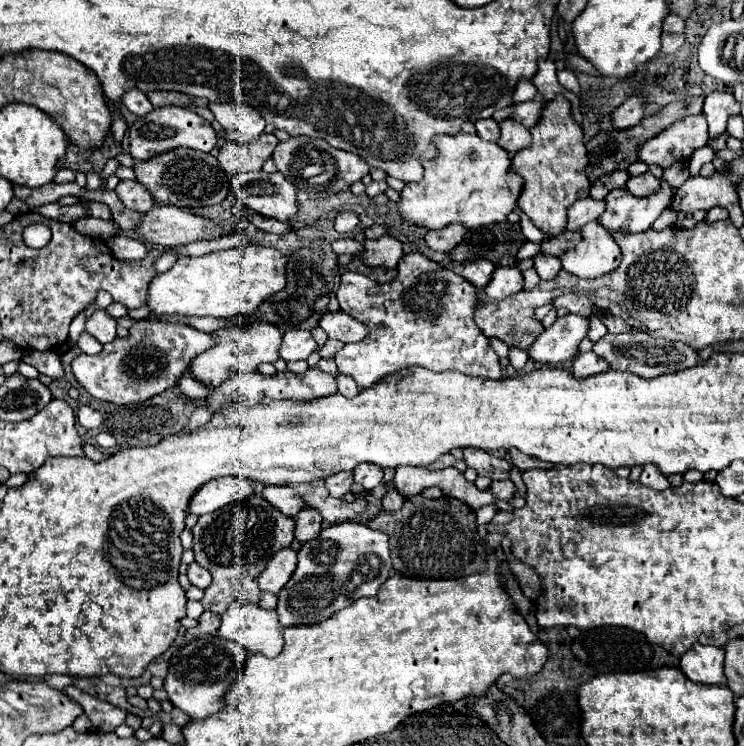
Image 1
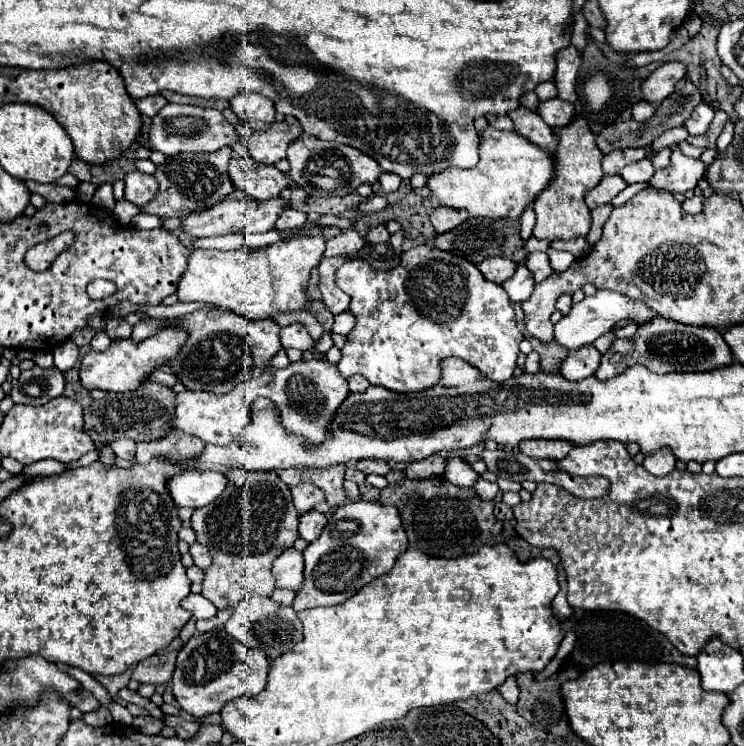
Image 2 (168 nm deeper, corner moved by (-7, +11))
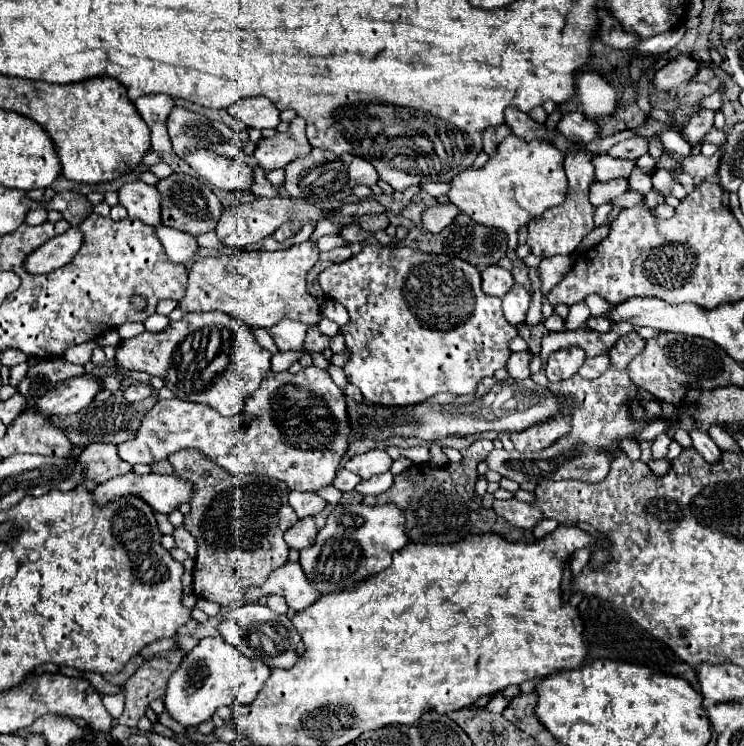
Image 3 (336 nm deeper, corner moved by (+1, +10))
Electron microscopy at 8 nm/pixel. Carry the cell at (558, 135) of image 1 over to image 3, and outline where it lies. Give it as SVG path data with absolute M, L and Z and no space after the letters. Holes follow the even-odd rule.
M585 148L581 150L569 150L565 154L565 172L567 172L567 194L565 194L565 202L559 206L549 208L545 214L541 214L541 218L531 218L531 222L527 224L527 244L531 246L533 254L545 254L545 256L555 256L555 254L571 254L581 238L585 234L589 234L595 226L593 226L593 212L595 208L591 206L587 194L589 194L589 186L595 180L595 170L593 170L593 154L587 152Z

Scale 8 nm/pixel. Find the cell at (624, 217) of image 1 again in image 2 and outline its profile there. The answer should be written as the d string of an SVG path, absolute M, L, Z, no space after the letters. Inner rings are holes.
M671 145L671 151L671 165L655 171L651 187L659 187L669 193L685 193L689 189L695 189L697 183L705 177L707 165L701 159L683 155L677 145Z

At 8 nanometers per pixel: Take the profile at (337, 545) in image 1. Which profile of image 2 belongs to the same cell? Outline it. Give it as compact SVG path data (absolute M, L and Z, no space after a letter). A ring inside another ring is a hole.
M355 501L355 503L347 503L341 505L331 519L327 521L321 537L313 543L307 545L305 549L305 585L303 589L297 593L293 609L295 611L303 611L303 609L311 609L311 607L321 607L321 605L337 605L347 601L349 597L353 597L363 585L371 583L373 579L389 573L399 557L399 553L403 553L407 549L407 535L405 529L401 525L401 517L399 517L399 509L393 505L381 505L379 501Z

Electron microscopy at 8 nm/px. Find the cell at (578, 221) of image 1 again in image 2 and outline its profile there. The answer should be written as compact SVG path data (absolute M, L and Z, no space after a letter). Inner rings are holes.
M605 175L605 177L601 179L601 183L585 195L585 203L589 205L589 209L595 209L595 207L599 207L599 205L609 203L609 201L611 201L613 197L617 197L617 193L621 193L625 187L627 187L627 183L623 181L621 175Z

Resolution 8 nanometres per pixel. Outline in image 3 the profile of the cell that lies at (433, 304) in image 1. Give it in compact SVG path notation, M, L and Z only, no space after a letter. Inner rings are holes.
M363 246L359 254L355 254L353 258L341 262L341 264L333 264L329 268L325 268L319 274L319 284L321 290L325 292L325 296L333 298L335 302L339 302L341 306L347 308L349 312L349 322L341 328L341 334L345 336L345 346L349 350L349 362L345 362L343 372L347 376L347 380L351 384L355 384L367 402L373 404L417 404L423 402L427 398L431 398L437 392L451 392L451 394L471 394L477 388L477 382L485 376L493 376L497 368L503 368L509 360L509 356L513 354L509 348L509 342L517 336L517 328L509 322L505 322L503 310L501 310L501 298L489 298L483 290L481 290L481 274L475 266L471 266L469 262L461 260L461 258L449 258L449 256L437 256L437 254L425 254L419 250L411 250L411 248L387 248L387 246Z

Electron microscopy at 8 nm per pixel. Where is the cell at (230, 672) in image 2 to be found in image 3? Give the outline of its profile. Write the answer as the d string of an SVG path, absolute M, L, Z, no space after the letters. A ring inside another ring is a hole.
M221 636L203 638L171 674L165 694L167 712L183 726L199 726L209 720L219 706L251 704L271 670L259 658L247 658L237 648L229 646Z

